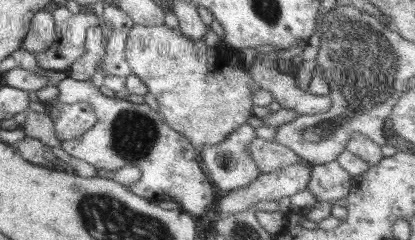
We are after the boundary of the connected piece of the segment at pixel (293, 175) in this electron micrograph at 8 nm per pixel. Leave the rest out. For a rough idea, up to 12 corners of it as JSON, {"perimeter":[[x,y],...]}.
{"perimeter":[[313,164],[261,173],[218,202],[220,217],[303,191]]}

